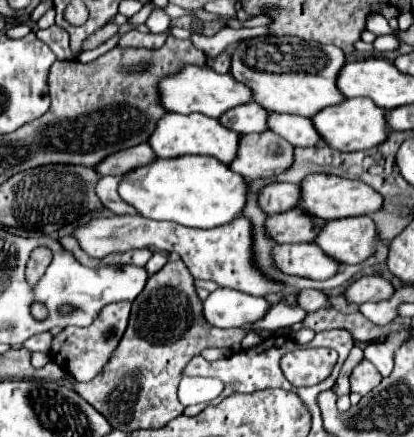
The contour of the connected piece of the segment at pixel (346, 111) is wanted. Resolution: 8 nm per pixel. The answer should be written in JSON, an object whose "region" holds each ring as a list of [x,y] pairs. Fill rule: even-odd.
{"region":[[[349,98],[345,102],[339,102],[337,106],[327,106],[325,110],[321,110],[321,114],[313,116],[311,120],[317,134],[321,134],[321,142],[341,152],[367,150],[381,144],[387,138],[385,110],[375,106],[369,98]]]}

